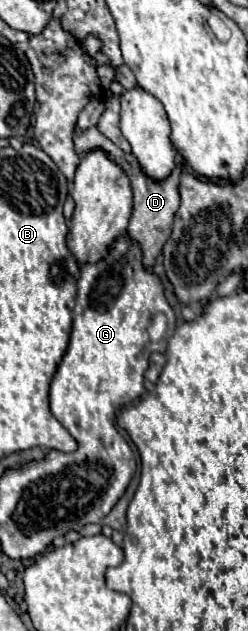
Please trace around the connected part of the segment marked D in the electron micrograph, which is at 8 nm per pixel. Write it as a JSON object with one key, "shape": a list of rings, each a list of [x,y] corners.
{"shape":[[[90,128],[86,130],[84,134],[74,134],[74,146],[76,146],[76,152],[80,156],[84,156],[90,148],[102,148],[104,152],[108,152],[108,156],[120,164],[124,168],[124,172],[128,174],[130,178],[130,184],[132,184],[132,192],[134,192],[134,212],[132,212],[132,218],[130,218],[130,226],[128,226],[128,234],[132,240],[136,240],[142,250],[144,250],[144,264],[150,268],[156,260],[156,256],[160,254],[164,242],[170,238],[170,230],[172,230],[172,220],[174,220],[174,214],[180,206],[180,194],[178,194],[178,180],[180,180],[180,174],[182,170],[188,166],[186,160],[180,156],[180,162],[178,166],[172,170],[172,174],[164,180],[152,180],[148,178],[144,172],[142,172],[142,166],[138,164],[138,160],[132,156],[132,154],[126,154],[122,152],[118,146],[114,146],[108,138],[104,138],[98,128]]]}

